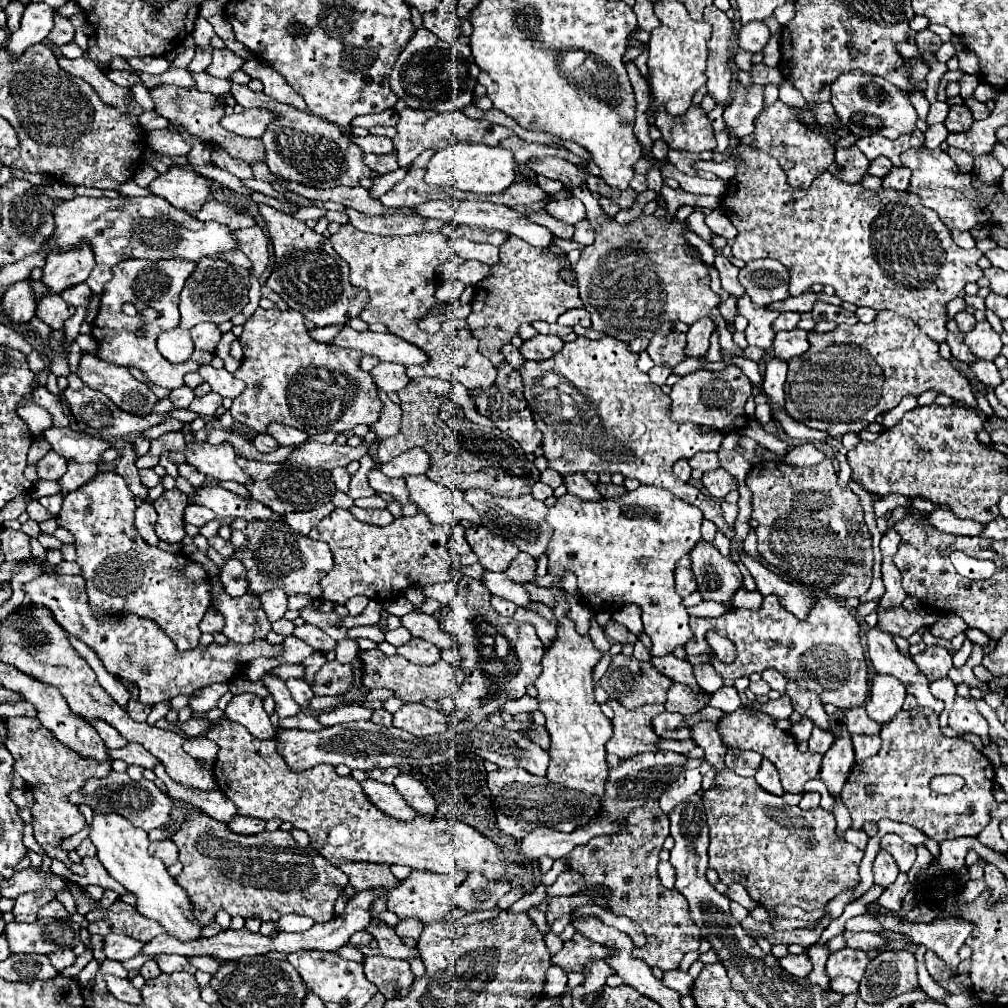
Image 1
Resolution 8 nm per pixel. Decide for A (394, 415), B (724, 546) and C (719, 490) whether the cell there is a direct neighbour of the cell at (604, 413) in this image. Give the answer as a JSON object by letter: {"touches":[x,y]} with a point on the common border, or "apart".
{"A":"apart","B":{"touches":[724,534]},"C":{"touches":[712,496]}}

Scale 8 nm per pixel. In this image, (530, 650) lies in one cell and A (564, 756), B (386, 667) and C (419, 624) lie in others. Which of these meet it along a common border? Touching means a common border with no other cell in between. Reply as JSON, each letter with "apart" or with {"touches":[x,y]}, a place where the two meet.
{"A":{"touches":[541,666]},"B":{"touches":[463,677]},"C":{"touches":[448,633]}}

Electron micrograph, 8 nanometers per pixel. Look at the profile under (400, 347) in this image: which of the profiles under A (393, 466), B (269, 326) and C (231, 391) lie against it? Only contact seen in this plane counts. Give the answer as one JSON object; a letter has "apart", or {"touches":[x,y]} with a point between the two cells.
{"A":"apart","B":{"touches":[348,347]},"C":"apart"}

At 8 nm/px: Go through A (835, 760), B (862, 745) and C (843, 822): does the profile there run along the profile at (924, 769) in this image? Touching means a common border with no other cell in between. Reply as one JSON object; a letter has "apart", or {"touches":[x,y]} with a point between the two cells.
{"A":{"touches":[847,778]},"B":{"touches":[876,753]},"C":{"touches":[846,808]}}

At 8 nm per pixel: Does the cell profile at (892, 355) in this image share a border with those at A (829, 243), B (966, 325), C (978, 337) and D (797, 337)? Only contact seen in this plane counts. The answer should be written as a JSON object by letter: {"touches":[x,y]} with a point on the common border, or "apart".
{"A":{"touches":[913,321]},"B":"apart","C":"apart","D":{"touches":[804,351]}}

